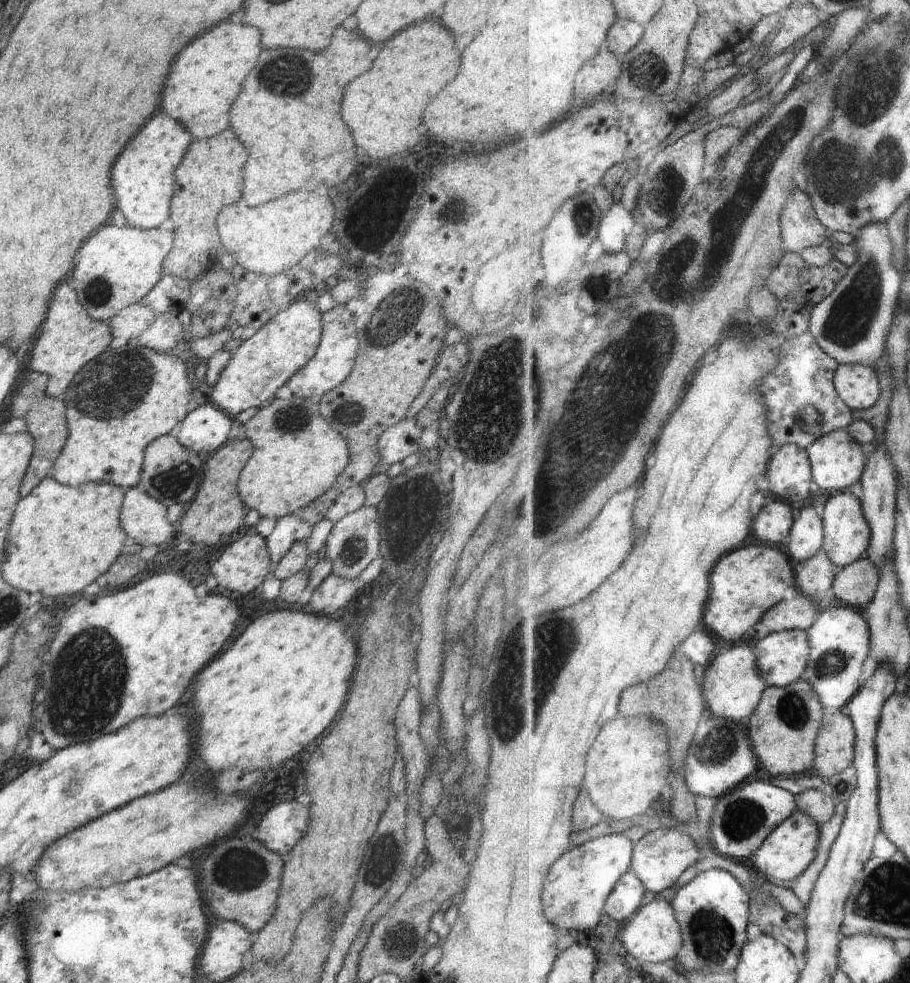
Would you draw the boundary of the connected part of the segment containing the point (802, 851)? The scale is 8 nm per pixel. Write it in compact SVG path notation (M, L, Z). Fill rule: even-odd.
M798 810L797 813L784 822L767 840L765 845L754 857L755 866L759 874L779 882L790 885L796 878L800 878L808 866L818 858L820 854L820 830L819 826L809 815Z

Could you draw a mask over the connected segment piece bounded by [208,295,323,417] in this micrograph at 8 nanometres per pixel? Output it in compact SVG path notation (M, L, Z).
M304 295L287 310L278 312L257 332L247 334L242 344L232 352L219 380L208 390L217 408L234 417L249 408L260 410L273 401L276 391L314 357L321 340L322 316L316 302Z

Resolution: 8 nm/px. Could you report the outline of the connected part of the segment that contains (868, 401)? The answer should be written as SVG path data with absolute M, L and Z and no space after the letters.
M861 363L842 364L835 377L835 386L840 397L853 410L873 408L883 394L876 368Z

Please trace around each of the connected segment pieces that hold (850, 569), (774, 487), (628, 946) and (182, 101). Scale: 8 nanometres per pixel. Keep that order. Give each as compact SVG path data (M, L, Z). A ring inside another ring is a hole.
M866 557L841 568L833 587L836 598L865 612L877 597L881 576L882 570Z
M785 445L775 450L769 463L767 478L770 480L769 491L776 497L784 498L785 502L791 504L793 501L806 500L812 492L813 464L810 461L806 449L795 445Z
M671 896L666 900L656 900L643 906L643 908L626 923L621 942L624 953L644 962L666 963L668 960L677 959L685 946L682 935L681 923L678 921Z
M222 22L210 32L198 36L176 58L162 92L162 108L194 140L208 139L228 130L228 112L234 104L246 74L260 54L260 34L242 23Z

